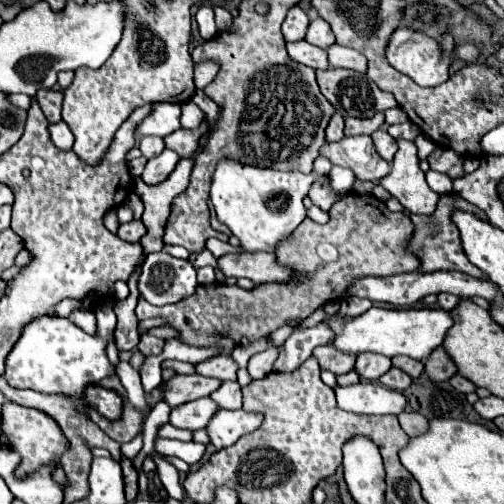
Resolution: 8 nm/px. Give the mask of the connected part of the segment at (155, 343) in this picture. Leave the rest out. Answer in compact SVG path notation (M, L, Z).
M143 336L143 340L141 340L141 344L139 344L139 348L141 348L141 352L145 354L145 356L151 356L151 354L161 354L161 350L163 350L163 340L161 338L155 338L155 336Z

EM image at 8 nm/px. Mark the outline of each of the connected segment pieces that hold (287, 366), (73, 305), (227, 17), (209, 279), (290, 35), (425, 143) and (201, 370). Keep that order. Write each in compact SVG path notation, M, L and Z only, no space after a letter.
M319 322L313 328L297 328L293 330L293 334L285 340L279 358L273 366L275 372L291 372L297 370L301 366L301 362L305 362L313 348L317 348L319 344L331 344L335 338L333 330L329 328L329 322Z
M64 299L52 310L53 315L67 318L69 314L75 310L87 310L93 312L90 308L85 308L81 303L74 299Z
M213 6L215 12L215 22L218 32L229 30L233 24L233 17L228 10L220 6Z
M212 266L197 269L197 281L199 284L208 285L216 282L215 270Z
M293 6L283 22L283 36L287 42L299 42L305 38L307 34L307 26L309 26L309 16L299 8Z
M420 134L414 140L415 145L418 149L418 157L420 160L427 159L429 154L435 150L436 146L435 143L430 138L427 138L424 134Z
M221 354L221 356L209 358L201 364L197 364L195 368L197 368L197 374L201 374L201 376L213 376L219 380L237 380L237 368L239 366L231 356Z

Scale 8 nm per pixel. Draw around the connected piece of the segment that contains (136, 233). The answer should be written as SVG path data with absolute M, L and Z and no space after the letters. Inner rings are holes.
M131 220L131 222L119 226L117 236L121 240L127 240L127 242L139 242L141 236L145 236L145 232L147 232L147 228L145 228L145 224L141 220Z

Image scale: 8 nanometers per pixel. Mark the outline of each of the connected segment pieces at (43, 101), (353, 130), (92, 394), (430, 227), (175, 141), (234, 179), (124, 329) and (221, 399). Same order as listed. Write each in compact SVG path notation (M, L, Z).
M39 90L35 94L35 100L39 102L45 118L49 122L59 122L61 120L61 102L63 102L63 92L59 90Z
M379 112L369 120L359 120L359 118L347 118L345 120L345 136L355 136L355 134L373 134L375 130L381 128L385 122L385 114Z
M87 386L87 402L95 402L95 408L99 408L99 414L105 418L117 418L119 410L123 410L123 400L117 394L111 394L111 390L95 390L95 386Z
M443 194L437 202L437 210L431 216L419 216L419 214L411 214L411 220L415 224L415 234L411 238L411 252L415 252L417 258L421 258L421 272L435 272L435 270L459 270L465 272L469 276L475 278L485 278L485 274L469 262L469 258L463 254L463 246L461 246L461 238L459 238L459 230L451 220L451 214L455 210L461 212L471 212L475 214L479 220L489 220L487 214L483 210L479 210L477 206L471 206L469 202L465 202L459 194Z
M203 121L203 124L199 128L195 128L195 130L183 130L181 128L181 130L173 132L173 134L169 134L169 136L165 136L165 144L167 144L167 148L175 150L181 158L189 158L195 152L195 148L199 146L197 142L205 136L208 128L206 121Z
M318 156L311 174L301 172L279 172L273 168L259 168L241 164L233 158L221 158L215 166L211 182L211 200L217 212L217 220L223 222L233 236L239 238L247 252L275 252L277 242L287 238L305 218L303 196L320 175L330 172L332 164L327 158Z
M139 270L131 276L129 288L131 294L125 300L119 300L115 304L115 314L117 314L117 330L115 330L115 344L119 350L133 350L139 344L139 320L135 316L135 306L139 300L139 290L137 290L137 278Z
M223 382L213 394L211 398L219 404L219 408L241 408L243 404L243 396L241 396L241 386L239 382Z

